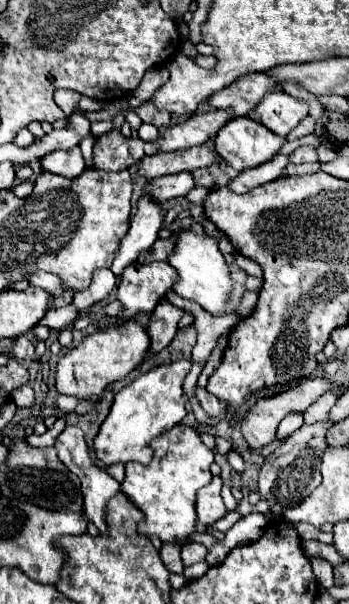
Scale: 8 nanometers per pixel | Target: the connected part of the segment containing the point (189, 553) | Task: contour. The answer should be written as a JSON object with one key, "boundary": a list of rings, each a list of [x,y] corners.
{"boundary":[[[191,542],[191,544],[185,544],[181,548],[181,558],[183,558],[183,564],[185,566],[193,566],[197,562],[203,562],[205,556],[207,556],[207,548],[203,544]]]}

